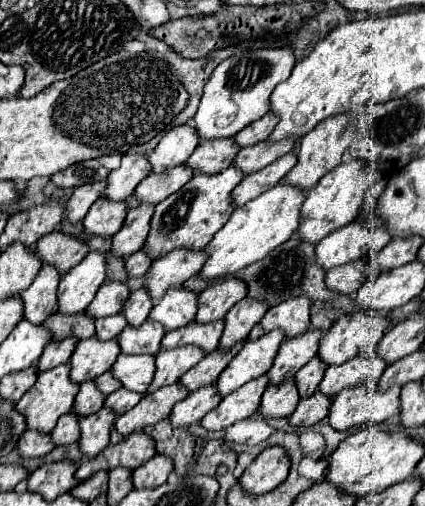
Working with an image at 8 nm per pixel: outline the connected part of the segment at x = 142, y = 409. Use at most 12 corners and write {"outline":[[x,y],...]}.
{"outline":[[174,382],[116,418],[124,436],[168,418],[190,392]]}

